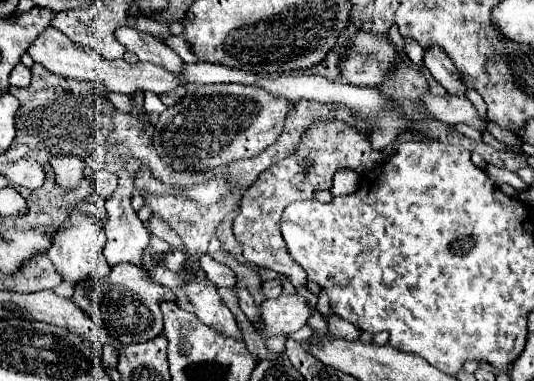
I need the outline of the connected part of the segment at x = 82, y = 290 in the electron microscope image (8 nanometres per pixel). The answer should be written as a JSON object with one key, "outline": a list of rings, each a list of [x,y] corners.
{"outline":[[[119,263],[111,267],[111,273],[105,279],[81,281],[71,299],[97,323],[105,325],[115,339],[119,339],[123,345],[131,345],[153,341],[163,333],[163,315],[159,305],[161,301],[175,299],[175,295],[169,289],[151,283],[141,267],[133,263]]]}

